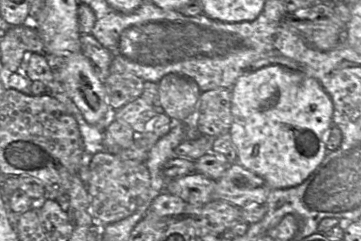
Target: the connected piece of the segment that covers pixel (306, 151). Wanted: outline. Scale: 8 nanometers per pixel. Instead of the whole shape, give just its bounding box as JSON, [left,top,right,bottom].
[229,65,333,189]

